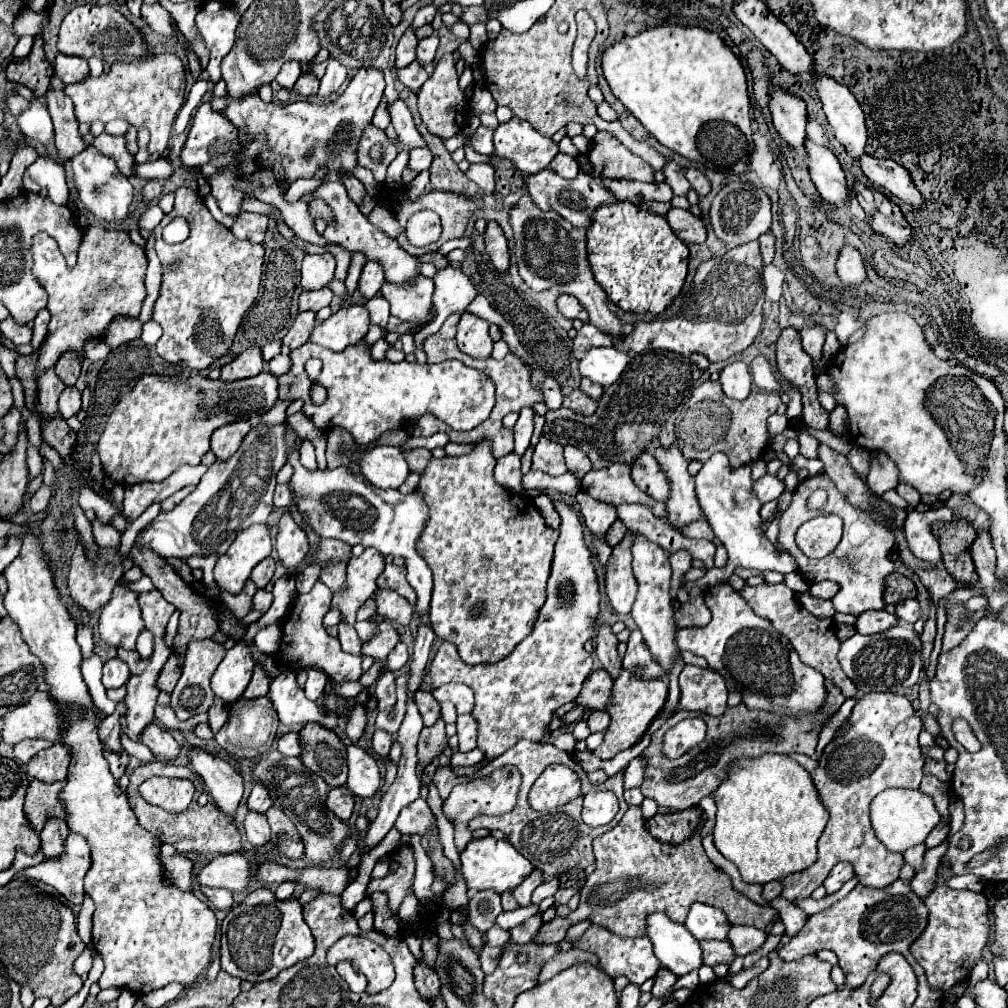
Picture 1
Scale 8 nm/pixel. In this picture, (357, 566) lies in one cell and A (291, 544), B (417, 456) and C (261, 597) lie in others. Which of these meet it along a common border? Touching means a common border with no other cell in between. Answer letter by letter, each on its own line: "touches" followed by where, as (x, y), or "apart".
A: apart
B: apart
C: apart

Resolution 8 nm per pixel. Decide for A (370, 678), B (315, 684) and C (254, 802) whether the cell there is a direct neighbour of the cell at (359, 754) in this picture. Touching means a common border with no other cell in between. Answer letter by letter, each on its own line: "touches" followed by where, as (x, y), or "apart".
A: apart
B: apart
C: apart

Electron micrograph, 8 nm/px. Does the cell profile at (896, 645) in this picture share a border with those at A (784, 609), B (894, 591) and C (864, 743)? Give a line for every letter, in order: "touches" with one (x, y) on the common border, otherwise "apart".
A: touches (844, 671)
B: apart
C: touches (875, 691)

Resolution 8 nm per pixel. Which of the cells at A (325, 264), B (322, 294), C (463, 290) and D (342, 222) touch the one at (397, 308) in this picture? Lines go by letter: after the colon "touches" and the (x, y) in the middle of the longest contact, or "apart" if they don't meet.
A: apart
B: apart
C: touches (431, 292)
D: touches (401, 282)

